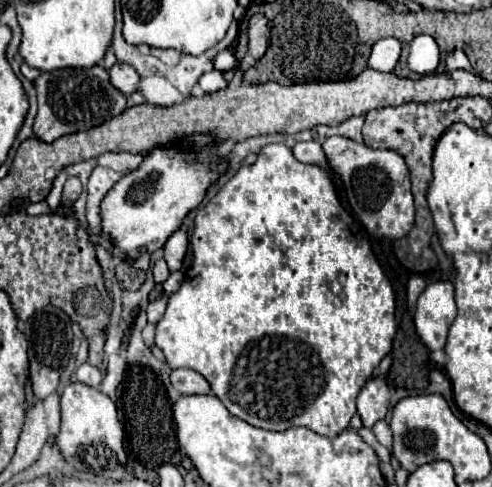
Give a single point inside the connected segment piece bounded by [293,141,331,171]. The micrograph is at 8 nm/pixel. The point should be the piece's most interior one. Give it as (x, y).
(309, 152)

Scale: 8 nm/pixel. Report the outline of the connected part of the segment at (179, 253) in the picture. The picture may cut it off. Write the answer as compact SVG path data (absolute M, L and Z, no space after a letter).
M183 229L175 231L167 239L163 251L165 251L163 259L167 261L169 271L179 271L181 269L181 263L183 263L183 257L185 257L185 251L187 251L187 233Z

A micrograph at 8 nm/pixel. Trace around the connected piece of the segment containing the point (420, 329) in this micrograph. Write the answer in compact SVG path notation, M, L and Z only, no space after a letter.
M437 281L419 295L413 323L417 335L429 351L439 351L445 347L447 333L455 321L455 315L457 307L451 283Z

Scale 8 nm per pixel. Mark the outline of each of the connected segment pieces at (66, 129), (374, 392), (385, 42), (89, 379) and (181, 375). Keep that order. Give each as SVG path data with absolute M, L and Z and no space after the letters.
M99 65L89 69L57 69L51 73L41 73L35 79L35 89L39 111L35 117L33 131L35 137L45 143L53 143L55 139L69 133L97 127L117 117L127 107L125 95L109 83L109 73Z
M385 377L369 379L357 397L357 415L363 421L363 427L371 429L381 421L389 411L389 387Z
M393 37L379 39L371 47L367 67L381 71L381 73L391 73L399 61L399 55L401 55L401 43L397 39L393 39Z
M89 363L79 365L77 371L75 371L75 375L77 375L77 381L79 381L79 383L91 385L91 387L97 387L99 381L101 381L101 373L99 373L99 369L93 367L93 365L89 365Z
M173 369L171 371L171 385L183 395L207 395L211 393L209 383L203 375L193 369Z

